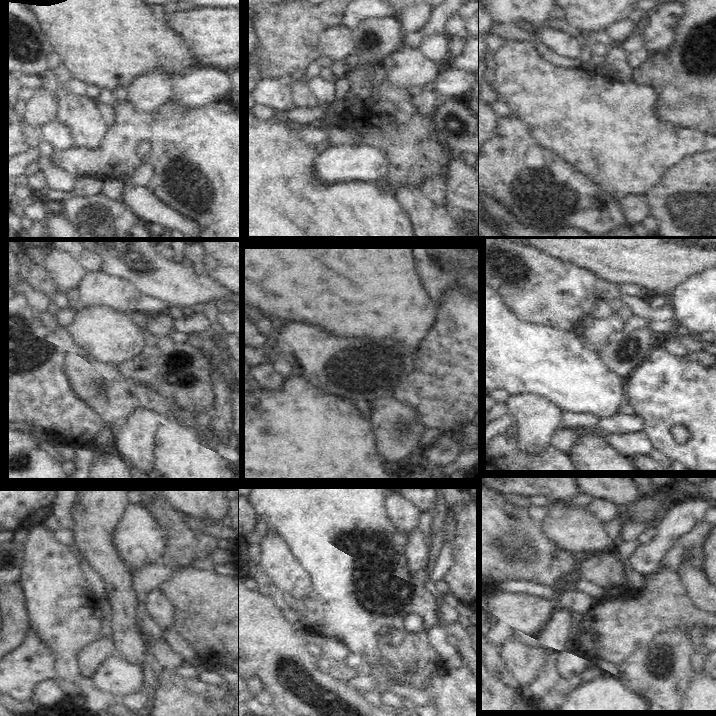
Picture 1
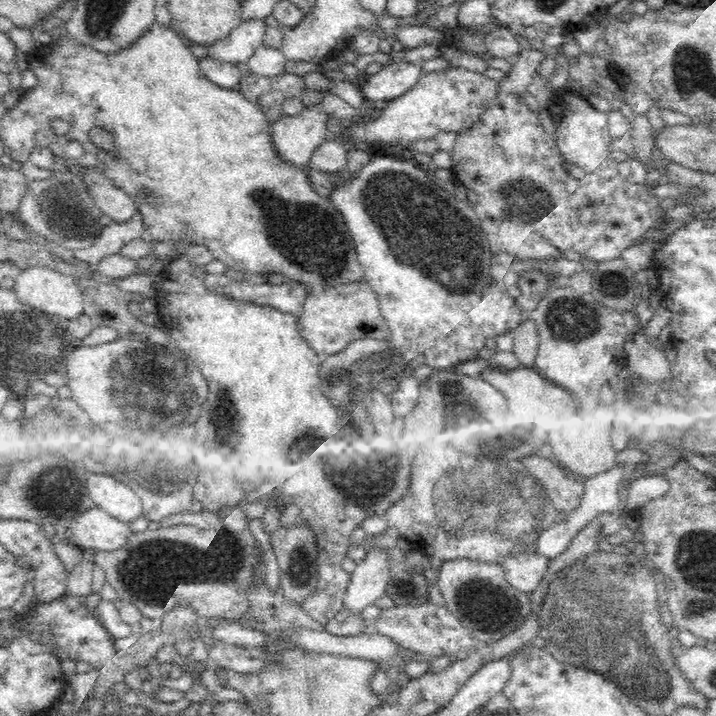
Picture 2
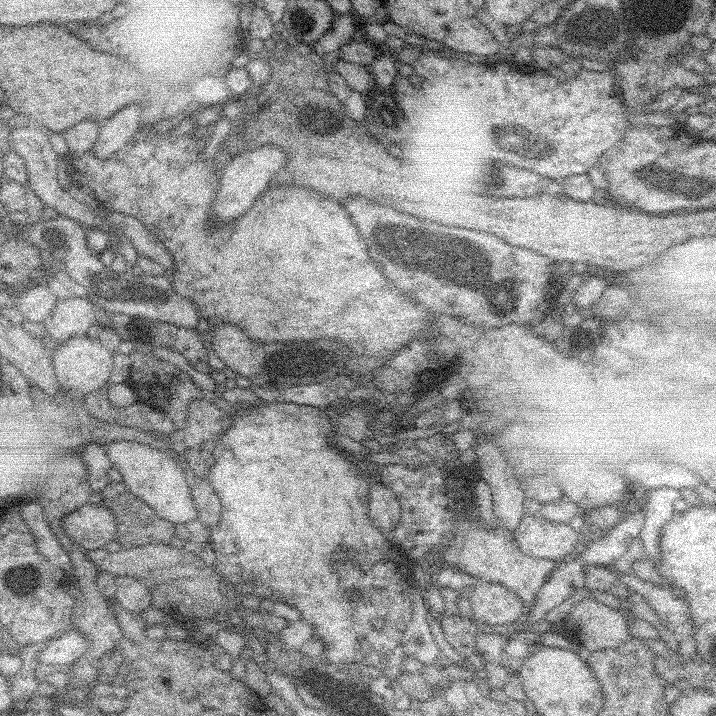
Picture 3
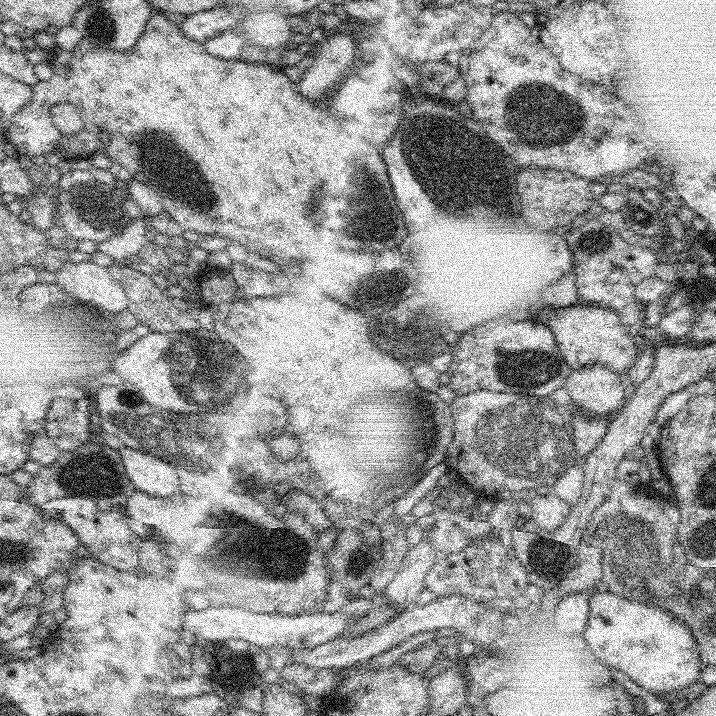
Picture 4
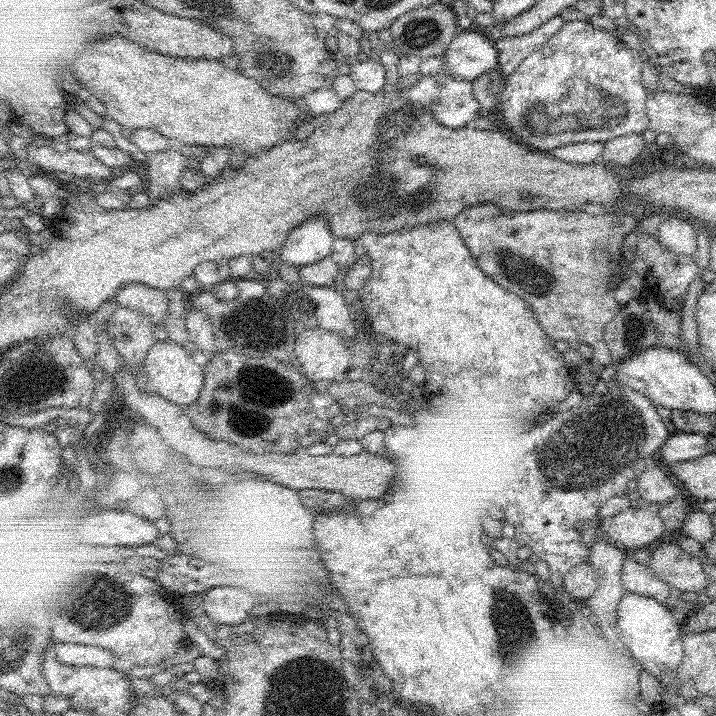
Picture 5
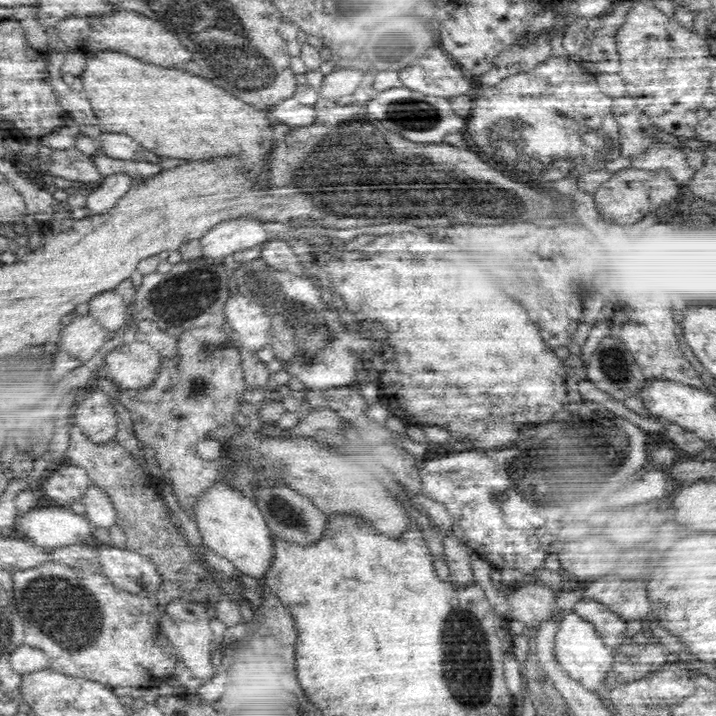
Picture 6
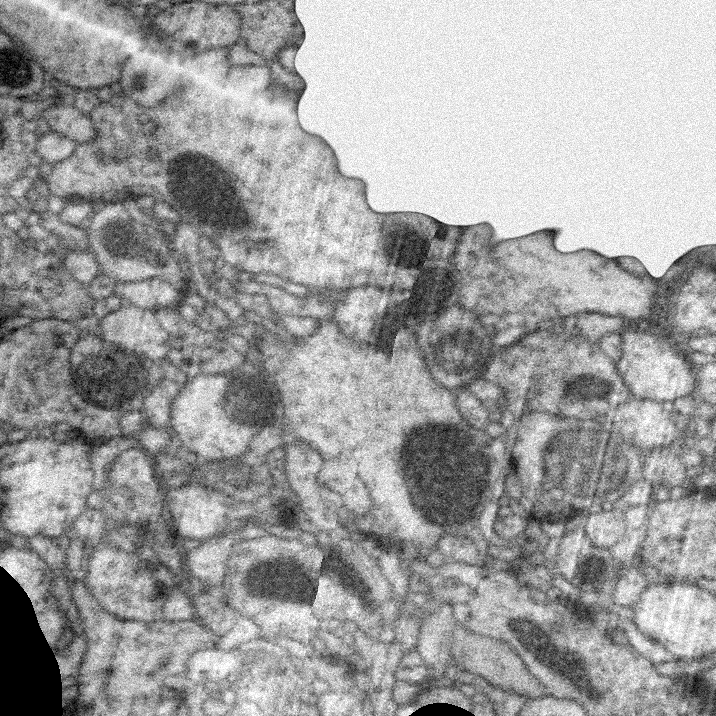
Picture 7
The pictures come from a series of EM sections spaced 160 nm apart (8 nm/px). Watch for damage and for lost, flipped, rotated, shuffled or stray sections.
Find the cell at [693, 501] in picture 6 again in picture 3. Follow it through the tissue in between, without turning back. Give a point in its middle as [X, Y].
[586, 481]

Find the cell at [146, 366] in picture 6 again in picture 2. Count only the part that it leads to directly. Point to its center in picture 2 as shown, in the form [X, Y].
[41, 287]

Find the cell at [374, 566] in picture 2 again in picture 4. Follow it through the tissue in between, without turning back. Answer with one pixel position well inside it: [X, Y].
[402, 592]

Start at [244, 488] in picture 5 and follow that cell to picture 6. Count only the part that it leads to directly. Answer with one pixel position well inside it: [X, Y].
[235, 530]

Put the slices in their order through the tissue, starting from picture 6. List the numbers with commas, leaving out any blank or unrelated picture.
6, 5, 3, 1, 7, 4, 2

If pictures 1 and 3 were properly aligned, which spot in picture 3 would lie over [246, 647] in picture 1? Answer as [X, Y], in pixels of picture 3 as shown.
[214, 612]

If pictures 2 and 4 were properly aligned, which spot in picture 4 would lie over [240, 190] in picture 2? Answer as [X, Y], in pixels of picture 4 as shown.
[257, 159]

